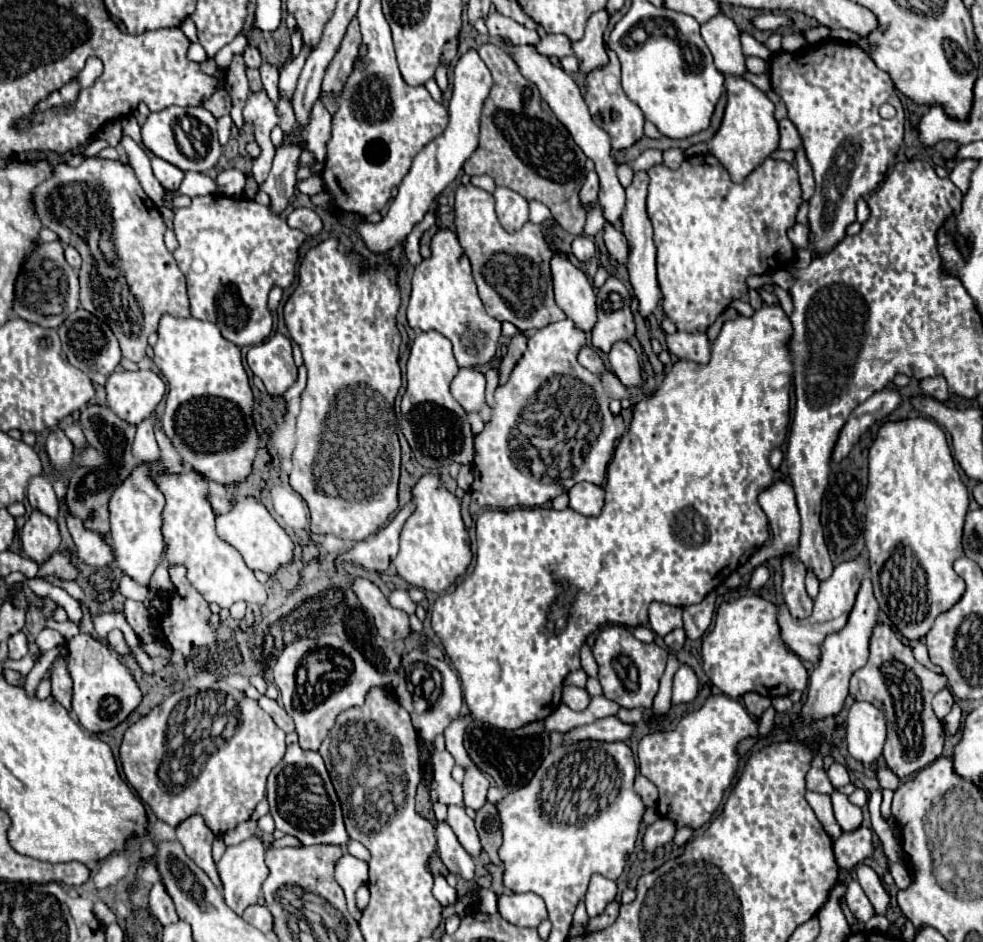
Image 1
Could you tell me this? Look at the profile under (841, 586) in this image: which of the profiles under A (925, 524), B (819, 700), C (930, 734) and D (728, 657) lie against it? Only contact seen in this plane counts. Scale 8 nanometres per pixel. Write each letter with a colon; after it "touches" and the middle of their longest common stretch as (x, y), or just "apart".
A: touches (868, 564)
B: touches (843, 624)
C: apart
D: touches (782, 639)

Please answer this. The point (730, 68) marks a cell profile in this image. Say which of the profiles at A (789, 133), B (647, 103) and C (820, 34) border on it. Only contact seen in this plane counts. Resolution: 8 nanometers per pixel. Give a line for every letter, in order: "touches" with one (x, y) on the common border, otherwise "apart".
A: apart
B: touches (710, 52)
C: apart

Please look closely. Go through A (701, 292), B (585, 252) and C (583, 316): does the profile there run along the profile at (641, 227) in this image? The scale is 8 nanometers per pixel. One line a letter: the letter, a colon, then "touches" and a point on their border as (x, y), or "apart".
A: touches (652, 236)
B: apart
C: apart

